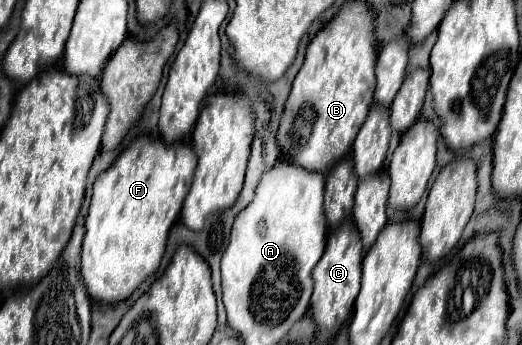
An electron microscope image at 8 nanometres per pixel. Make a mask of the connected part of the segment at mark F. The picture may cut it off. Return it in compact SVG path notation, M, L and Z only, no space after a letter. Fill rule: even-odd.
M139 136L119 154L111 168L97 176L81 252L81 276L93 300L105 304L123 302L147 276L155 274L169 228L191 188L195 164L197 156L189 144L163 144L163 140Z

